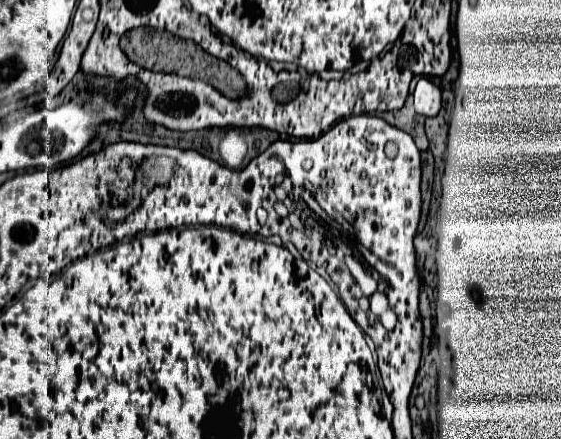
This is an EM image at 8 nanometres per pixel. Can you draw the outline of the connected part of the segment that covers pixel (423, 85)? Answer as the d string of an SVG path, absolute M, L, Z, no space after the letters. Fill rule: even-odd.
M421 77L415 87L415 111L425 117L435 117L441 109L441 89L429 79Z

